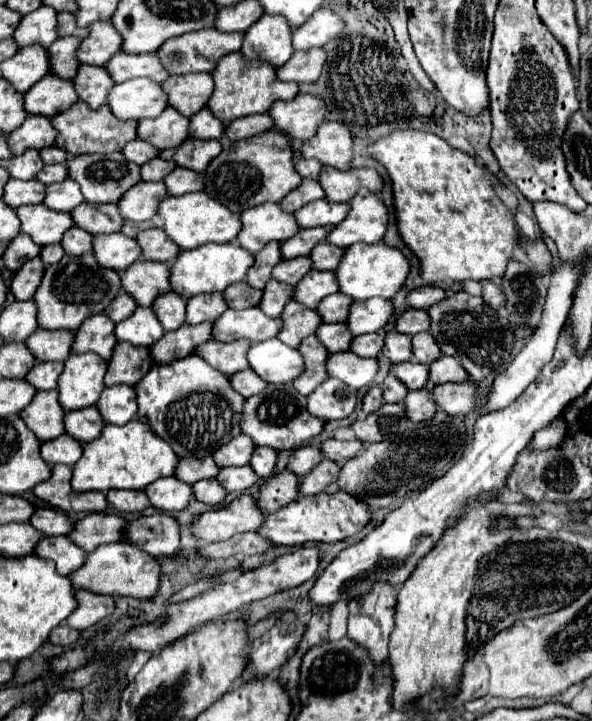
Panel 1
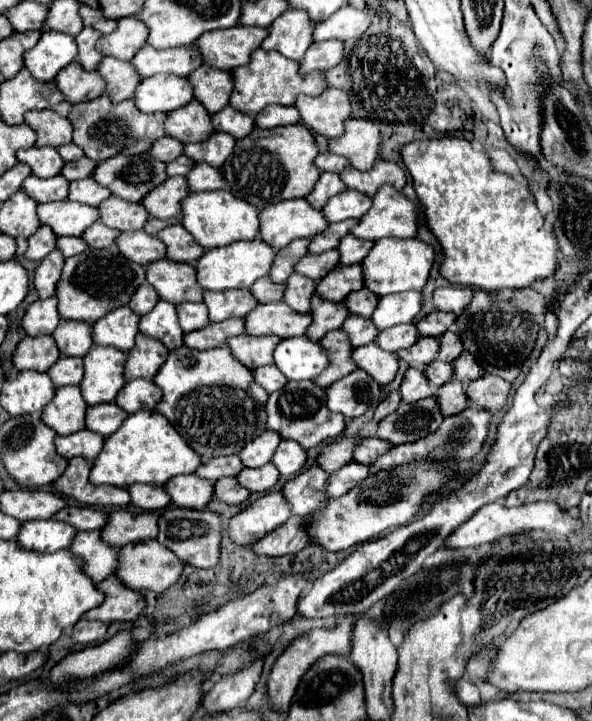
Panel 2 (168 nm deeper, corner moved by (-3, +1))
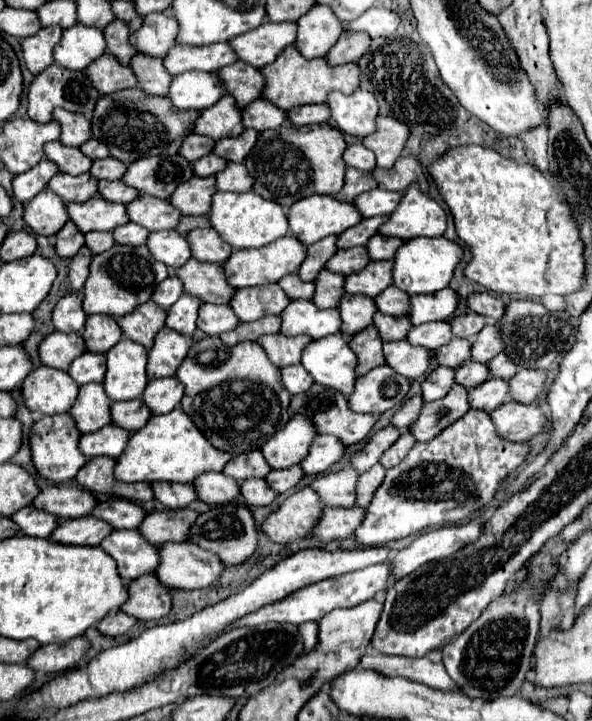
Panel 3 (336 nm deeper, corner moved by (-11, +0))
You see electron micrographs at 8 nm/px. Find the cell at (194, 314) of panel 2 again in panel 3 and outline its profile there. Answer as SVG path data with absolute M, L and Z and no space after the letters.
M203 304L203 310L199 310L197 328L209 336L219 336L227 330L233 330L237 324L239 318L229 304Z

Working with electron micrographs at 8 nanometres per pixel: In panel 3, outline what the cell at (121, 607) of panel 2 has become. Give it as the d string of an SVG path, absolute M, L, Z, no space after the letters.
M143 574L129 586L129 600L121 608L137 620L159 620L171 610L169 588L155 574Z

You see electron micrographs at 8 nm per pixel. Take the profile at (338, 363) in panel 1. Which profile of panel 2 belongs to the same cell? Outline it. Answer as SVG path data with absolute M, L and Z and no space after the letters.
M375 343L353 349L351 357L353 357L357 369L363 369L365 373L369 373L381 385L391 383L395 373L397 373L397 367L399 367L397 355L379 349Z

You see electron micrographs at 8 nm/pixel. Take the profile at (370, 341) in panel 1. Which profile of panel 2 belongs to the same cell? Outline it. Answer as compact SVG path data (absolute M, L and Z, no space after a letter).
M407 323L407 325L395 325L391 329L383 329L375 343L383 349L383 351L397 351L397 349L403 349L403 347L411 347L415 341L419 339L419 333L415 329L413 323Z

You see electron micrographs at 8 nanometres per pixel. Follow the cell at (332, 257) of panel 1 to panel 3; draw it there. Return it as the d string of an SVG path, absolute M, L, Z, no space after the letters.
M377 234L367 244L367 250L369 250L369 254L371 254L373 260L393 260L395 254L397 254L397 250L403 244L405 244L405 240L401 240L401 238L387 238L383 234Z

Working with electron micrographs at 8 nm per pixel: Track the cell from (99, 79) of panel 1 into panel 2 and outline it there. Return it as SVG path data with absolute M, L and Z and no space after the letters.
M105 57L97 65L97 73L107 83L105 95L115 103L131 99L131 93L135 91L135 85L139 85L139 81L141 81L141 77L135 73L131 63L119 61L119 59L113 59L113 57Z

